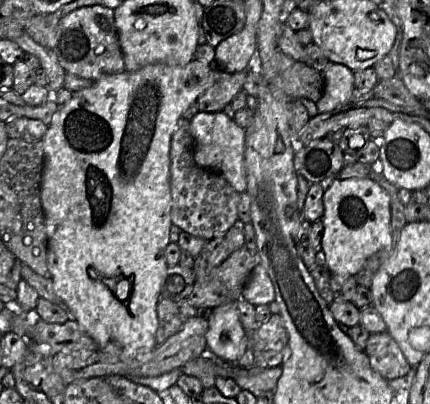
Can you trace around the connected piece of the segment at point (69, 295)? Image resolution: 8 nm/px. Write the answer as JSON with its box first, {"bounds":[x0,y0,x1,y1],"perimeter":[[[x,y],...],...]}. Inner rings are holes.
{"bounds":[41,59,211,362],"perimeter":[[[194,59],[184,66],[171,66],[164,63],[149,64],[137,71],[107,74],[94,82],[92,87],[73,92],[72,98],[59,106],[52,122],[43,137],[44,169],[41,180],[41,203],[44,211],[48,238],[47,266],[54,291],[60,303],[79,326],[88,333],[103,352],[117,356],[120,360],[148,362],[156,345],[158,328],[157,302],[168,268],[164,250],[170,243],[172,221],[170,192],[170,147],[171,139],[179,120],[210,83],[211,67]]]}

